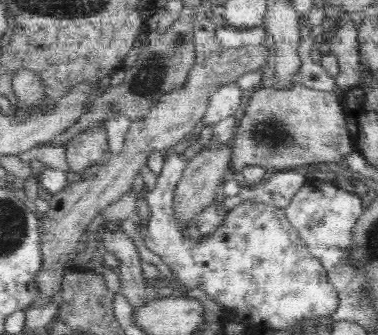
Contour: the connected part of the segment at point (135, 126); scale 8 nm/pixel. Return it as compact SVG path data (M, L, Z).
M208 16L195 18L193 39L196 62L183 87L162 96L142 120L132 121L126 132L122 152L118 156L109 154L92 178L68 184L60 192L52 195L48 210L40 216L42 233L40 240L42 240L44 262L39 275L36 276L36 285L40 288L37 303L50 302L51 298L59 297L62 293L66 266L70 256L75 253L76 246L81 243L80 237L86 231L86 226L109 204L120 199L122 194L126 194L138 181L138 171L147 164L148 155L156 151L164 152L174 144L178 144L184 136L196 128L196 124L207 111L208 99L220 86L236 82L246 72L262 69L269 60L270 52L273 51L271 41L224 49L214 38L216 29L216 25Z

